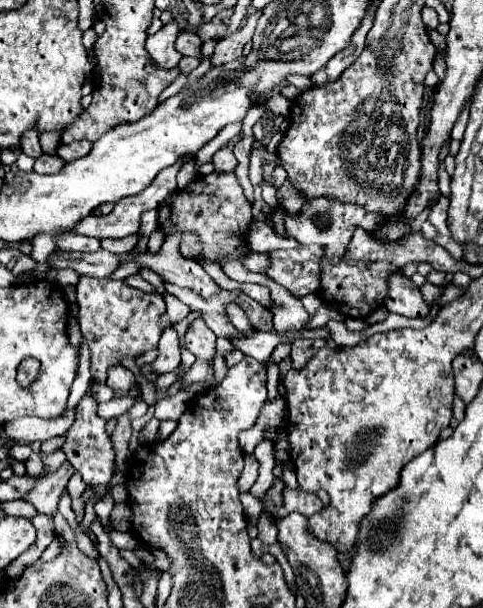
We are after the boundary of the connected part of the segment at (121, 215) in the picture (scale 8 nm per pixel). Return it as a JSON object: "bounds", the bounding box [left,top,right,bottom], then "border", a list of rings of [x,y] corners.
{"bounds":[74,164,182,238],"border":[[[174,164],[174,168],[166,168],[162,170],[156,178],[154,184],[150,184],[150,188],[146,188],[146,192],[138,192],[138,196],[130,196],[126,200],[120,200],[114,210],[106,216],[86,216],[82,220],[82,224],[78,224],[74,228],[74,234],[84,234],[84,236],[92,236],[92,238],[124,238],[130,234],[136,234],[140,228],[140,218],[146,210],[156,210],[158,204],[162,204],[162,200],[166,200],[166,196],[170,196],[170,192],[176,192],[176,174],[180,172],[182,164]]]}

